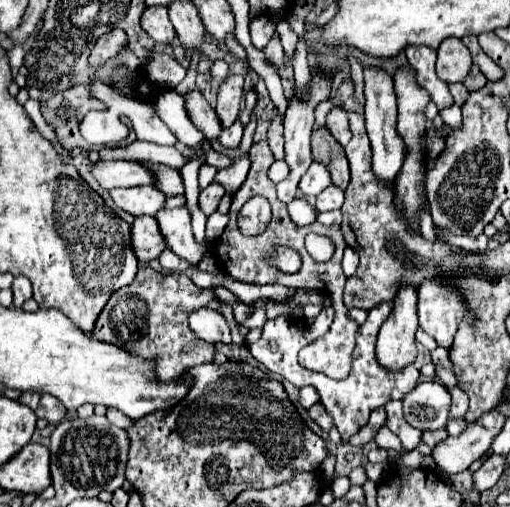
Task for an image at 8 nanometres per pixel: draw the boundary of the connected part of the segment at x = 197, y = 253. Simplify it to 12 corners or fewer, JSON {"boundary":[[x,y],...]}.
{"boundary":[[187,207],[161,209],[155,219],[181,259],[197,265],[203,247],[193,241]]}

